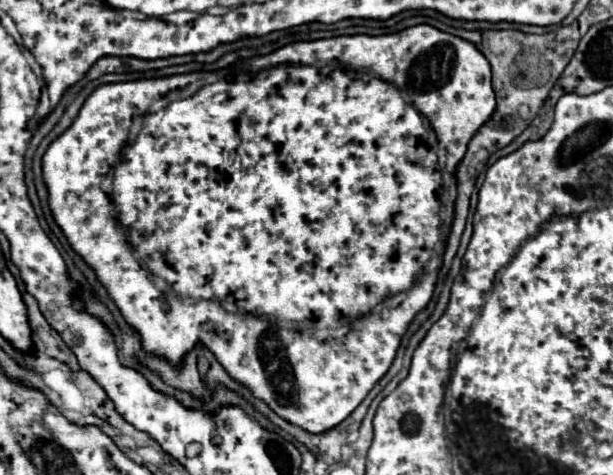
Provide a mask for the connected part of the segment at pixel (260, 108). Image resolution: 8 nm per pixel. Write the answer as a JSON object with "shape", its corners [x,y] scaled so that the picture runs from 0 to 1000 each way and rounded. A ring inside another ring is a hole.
{"shape":[[[685,51],[685,55],[672,55],[672,59],[662,59],[662,63],[656,63],[656,67],[646,67],[646,72],[630,72],[630,76],[594,76],[594,72],[584,72],[584,76],[551,76],[551,80],[532,80],[532,84],[515,84],[515,88],[480,88],[480,93],[470,93],[470,97],[463,97],[463,101],[457,101],[457,105],[450,105],[450,109],[444,109],[444,114],[437,114],[437,118],[427,118],[427,122],[421,122],[421,126],[427,126],[427,131],[431,131],[431,135],[434,135],[434,139],[450,139],[450,143],[440,143],[440,147],[427,147],[427,152],[421,152],[421,156],[408,156],[408,160],[401,160],[401,164],[398,164],[398,168],[359,168],[359,173],[352,173],[352,177],[336,177],[336,181],[330,181],[330,185],[326,185],[326,189],[323,189],[323,194],[320,194],[320,198],[316,198],[316,202],[310,202],[310,206],[300,206],[300,211],[290,211],[290,215],[281,215],[281,219],[277,219],[277,223],[271,223],[271,227],[268,227],[268,232],[271,232],[271,236],[264,236],[264,240],[241,240],[241,232],[245,232],[245,223],[248,223],[248,215],[251,215],[251,211],[258,211],[258,206],[264,206],[264,202],[268,202],[268,198],[274,198],[274,194],[277,194],[277,189],[287,189],[287,185],[303,185],[303,181],[310,181],[310,177],[316,177],[316,173],[320,173],[320,168],[330,168],[330,173],[349,173],[349,168],[346,168],[346,156],[336,156],[336,152],[316,152],[316,156],[294,156],[294,160],[274,160],[274,164],[248,164],[248,168],[222,168],[222,173],[192,173],[192,175],[176,175],[176,177],[170,177],[170,181],[163,181],[163,185],[157,185],[157,189],[153,189],[153,194],[150,194],[150,198],[147,198],[147,202],[144,202],[144,211],[140,211],[140,215],[137,215],[137,223],[134,223],[134,232],[131,232],[131,240],[127,240],[127,248],[124,248],[124,253],[121,253],[121,261],[117,261],[117,265],[114,265],[114,269],[111,269],[111,274],[108,274],[108,278],[104,278],[104,282],[101,282],[101,286],[98,286],[98,291],[91,291],[91,295],[88,295],[88,299],[85,299],[85,303],[82,303],[82,307],[78,307],[78,316],[75,316],[75,324],[72,324],[72,333],[69,333],[69,358],[72,358],[72,383],[75,383],[75,392],[78,392],[78,421],[82,421],[82,438],[85,438],[85,451],[88,451],[88,463],[91,463],[91,467],[95,467],[95,476],[98,476],[98,480],[101,480],[101,488],[104,488],[104,493],[108,493],[108,501],[111,501],[111,509],[114,509],[114,518],[117,518],[117,522],[121,522],[121,526],[124,526],[124,531],[127,531],[127,535],[131,535],[131,539],[134,539],[134,543],[137,543],[137,547],[140,547],[140,552],[144,552],[144,556],[147,556],[147,560],[150,560],[150,564],[153,564],[153,573],[157,573],[157,581],[160,581],[160,589],[163,589],[163,594],[166,594],[166,598],[170,598],[170,606],[173,606],[173,611],[176,611],[176,619],[179,619],[179,627],[183,627],[183,632],[186,632],[186,640],[189,640],[189,644],[192,644],[192,648],[196,648],[196,657],[199,657],[199,665],[202,665],[202,669],[206,669],[206,678],[209,678],[209,682],[212,682],[212,686],[215,686],[215,691],[219,691],[219,695],[222,695],[222,699],[225,699],[225,703],[228,703],[228,707],[232,707],[232,728],[235,728],[235,733],[238,733],[238,737],[241,737],[241,741],[248,741],[248,745],[258,745],[258,749],[261,749],[261,754],[268,754],[268,758],[274,758],[274,762],[277,762],[277,766],[281,766],[281,771],[290,771],[290,766],[294,766],[294,762],[297,762],[297,749],[300,749],[300,745],[303,745],[303,741],[307,741],[307,737],[313,737],[313,733],[316,733],[316,728],[320,728],[320,720],[330,720],[330,724],[336,724],[336,728],[339,728],[339,733],[343,733],[343,737],[346,737],[346,741],[349,741],[349,745],[352,745],[352,749],[356,749],[356,758],[359,758],[359,762],[362,762],[362,771],[365,771],[365,775],[369,775],[369,783],[372,783],[372,787],[375,787],[375,792],[378,792],[378,796],[385,796],[385,800],[388,800],[388,804],[395,804],[395,808],[398,808],[398,813],[405,813],[405,817],[408,817],[408,821],[411,821],[411,825],[414,825],[414,834],[418,834],[418,838],[427,838],[427,842],[431,842],[431,846],[434,846],[434,851],[440,851],[440,859],[444,859],[444,863],[447,863],[447,867],[450,867],[450,872],[454,872],[454,876],[460,876],[460,880],[467,880],[467,884],[470,884],[470,888],[476,888],[476,893],[483,893],[483,897],[489,897],[489,901],[496,901],[496,905],[502,905],[502,909],[512,909],[512,914],[522,914],[522,909],[529,909],[529,905],[538,905],[538,901],[545,901],[545,897],[548,897],[548,893],[555,893],[555,888],[558,888],[558,884],[561,884],[561,880],[564,880],[564,876],[568,876],[568,872],[571,872],[571,867],[574,867],[574,863],[577,863],[577,859],[581,859],[581,855],[584,855],[584,851],[587,851],[587,846],[591,846],[591,842],[594,842],[594,834],[597,834],[597,829],[600,829],[600,825],[604,825],[604,821],[607,821],[607,817],[610,817],[610,808],[613,808],[613,804],[617,804],[617,800],[620,800],[620,796],[623,796],[623,792],[626,792],[626,787],[630,787],[630,783],[633,783],[633,775],[636,775],[636,766],[639,766],[639,758],[643,758],[643,745],[646,745],[646,737],[649,737],[649,728],[653,728],[653,712],[656,712],[656,703],[659,703],[659,699],[662,699],[662,697],[664,697],[664,693],[666,693],[666,682],[669,682],[669,678],[672,678],[672,669],[675,669],[675,665],[679,665],[679,657],[685,657],[685,653],[688,653],[688,648],[692,648],[692,644],[695,644],[695,640],[698,640],[698,636],[701,636],[701,627],[705,627],[705,615],[708,615],[708,606],[695,606],[695,602],[688,602],[688,598],[685,598],[685,602],[682,602],[682,606],[672,606],[672,598],[675,598],[675,594],[679,594],[679,585],[682,585],[682,581],[685,581],[685,577],[688,577],[688,568],[692,568],[692,556],[695,556],[695,552],[698,552],[698,547],[701,547],[701,539],[705,539],[705,526],[708,526],[708,518],[711,518],[711,509],[715,509],[715,501],[718,501],[718,459],[715,459],[715,451],[718,451],[718,421],[715,421],[715,408],[718,408],[718,400],[721,400],[721,383],[724,383],[724,379],[721,379],[721,354],[718,354],[718,349],[715,349],[715,328],[711,328],[711,320],[708,320],[708,316],[705,316],[705,307],[701,307],[701,278],[698,278],[698,274],[695,274],[695,265],[701,265],[701,269],[705,269],[705,278],[708,278],[708,282],[705,282],[705,286],[711,286],[711,291],[715,291],[715,307],[718,307],[718,312],[721,312],[721,316],[728,316],[728,345],[724,345],[724,358],[731,358],[731,362],[737,362],[737,358],[741,358],[741,349],[744,349],[744,345],[747,345],[747,341],[750,341],[750,337],[754,337],[754,333],[757,333],[757,324],[760,324],[760,307],[763,307],[763,295],[767,295],[767,291],[770,291],[770,278],[777,278],[777,269],[783,269],[783,261],[790,261],[790,257],[793,257],[793,253],[796,253],[796,248],[799,248],[799,244],[803,244],[803,236],[806,236],[806,232],[809,232],[809,206],[806,206],[806,189],[803,189],[803,156],[799,156],[799,143],[796,143],[796,126],[790,126],[790,118],[783,118],[783,109],[777,109],[777,101],[770,101],[770,93],[763,93],[763,88],[760,88],[760,84],[754,84],[754,80],[747,80],[747,76],[737,76],[737,72],[728,72],[728,67],[718,67],[718,63],[711,63],[711,59],[705,59],[705,55],[698,55],[698,51]],[[235,232],[238,232],[238,240],[241,240],[241,244],[238,244],[238,248],[235,248],[235,261],[232,261],[232,274],[228,274],[228,282],[225,282],[225,291],[222,291],[222,299],[219,299],[219,303],[215,303],[215,307],[209,307],[209,295],[212,295],[212,269],[215,269],[215,261],[219,261],[219,248],[222,248],[222,244],[228,244],[228,236],[235,236]],[[411,253],[431,253],[431,257],[437,257],[437,261],[440,261],[440,265],[431,265],[431,269],[421,269],[421,274],[411,274],[411,265],[408,265],[408,257],[411,257]],[[186,345],[189,345],[189,354],[186,354],[186,425],[189,425],[189,442],[192,442],[192,455],[186,455],[186,442],[183,442],[183,425],[179,425],[179,413],[176,413],[176,408],[173,408],[173,404],[170,404],[170,400],[166,400],[166,396],[163,396],[163,383],[166,383],[166,379],[170,379],[170,371],[173,371],[173,366],[176,366],[176,358],[179,358],[179,354],[183,354],[183,349],[186,349]],[[232,547],[235,547],[235,552],[238,552],[238,556],[241,556],[241,568],[238,568],[238,564],[235,564],[235,560],[232,560],[232,556],[228,556],[228,552],[232,552]],[[261,589],[268,589],[268,598],[271,598],[271,611],[268,611],[268,606],[264,606],[264,602],[261,602]],[[653,611],[662,611],[662,615],[666,615],[666,619],[662,619],[662,627],[659,627],[659,636],[653,636],[653,644],[646,644],[646,648],[623,648],[623,653],[620,653],[620,661],[617,661],[617,657],[607,657],[607,648],[610,648],[610,644],[613,644],[613,640],[620,640],[620,636],[626,636],[626,632],[630,632],[630,627],[633,627],[633,623],[636,623],[636,619],[646,619],[646,615],[653,615]],[[362,627],[369,627],[369,632],[382,632],[382,636],[385,636],[385,640],[388,640],[388,653],[392,653],[392,657],[369,657],[369,653],[365,653],[365,648],[362,648],[362,644],[359,644],[359,640],[352,640],[352,636],[359,636],[359,632],[362,632]],[[571,669],[581,669],[581,674],[577,674],[577,678],[574,678],[574,682],[571,682],[571,699],[568,699],[568,703],[564,703],[564,707],[558,707],[558,712],[551,712],[551,716],[545,716],[545,712],[538,712],[538,716],[519,716],[519,712],[515,712],[515,707],[512,707],[512,703],[509,703],[509,699],[502,699],[502,695],[489,695],[489,691],[483,691],[483,686],[480,686],[480,682],[476,682],[476,678],[473,678],[473,674],[509,674],[509,686],[515,686],[515,691],[548,691],[548,686],[551,686],[551,682],[555,682],[555,678],[564,678],[564,674],[571,674]]]}

